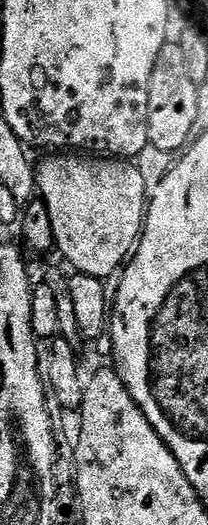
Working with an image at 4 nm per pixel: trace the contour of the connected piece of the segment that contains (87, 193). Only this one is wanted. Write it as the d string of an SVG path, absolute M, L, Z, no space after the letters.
M65 151L45 156L49 157L43 158L41 162L37 161L35 165L36 192L46 203L56 248L61 248L62 255L74 265L77 273L109 279L113 272L116 274L126 264L141 235L141 200L147 195L143 175L136 164L125 159L70 155Z

